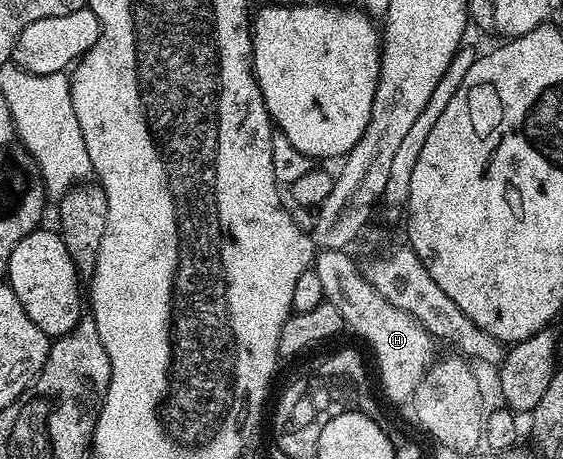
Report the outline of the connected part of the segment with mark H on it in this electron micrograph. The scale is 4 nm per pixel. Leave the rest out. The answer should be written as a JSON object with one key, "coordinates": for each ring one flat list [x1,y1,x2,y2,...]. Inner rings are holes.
{"coordinates":[[341,249,316,252,313,269,320,278,323,298,341,313,344,326,371,347,388,399,406,404,435,360,434,338,412,315,383,298,368,282,362,268,357,267,348,255]]}

